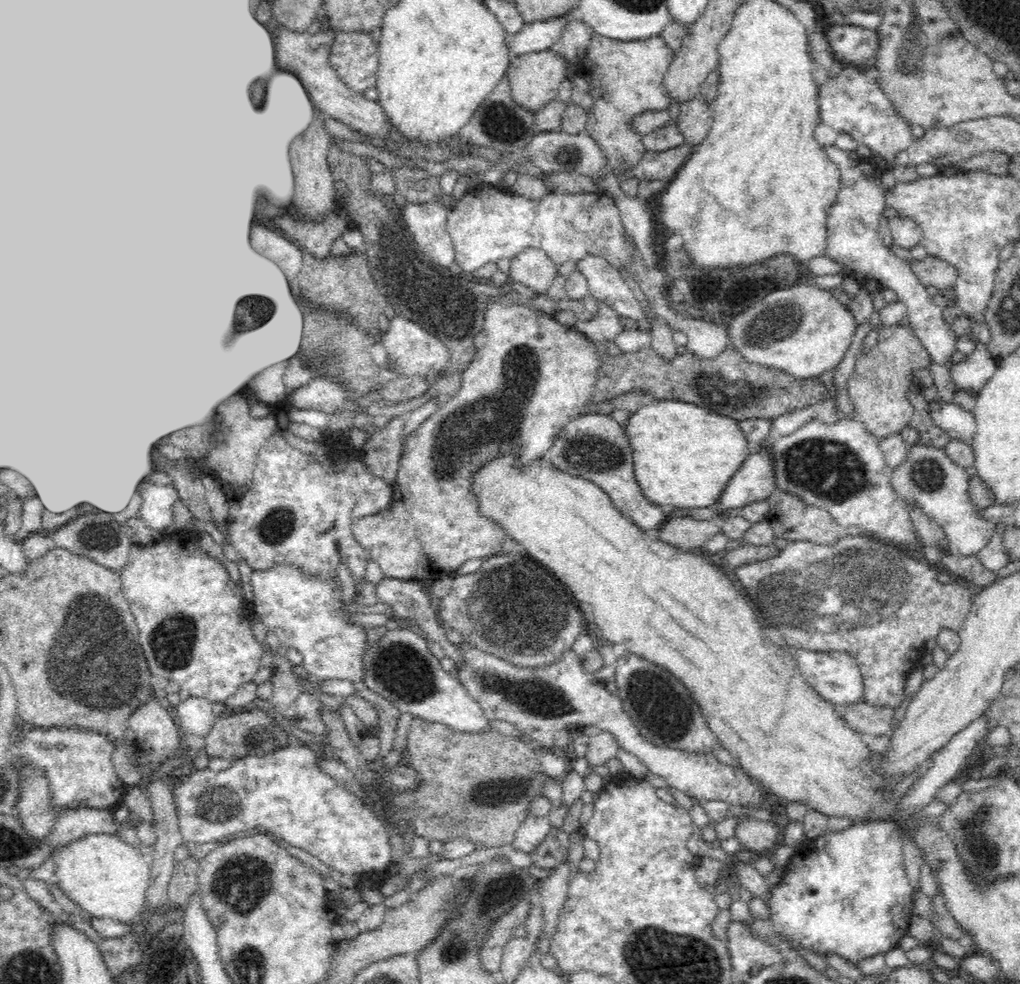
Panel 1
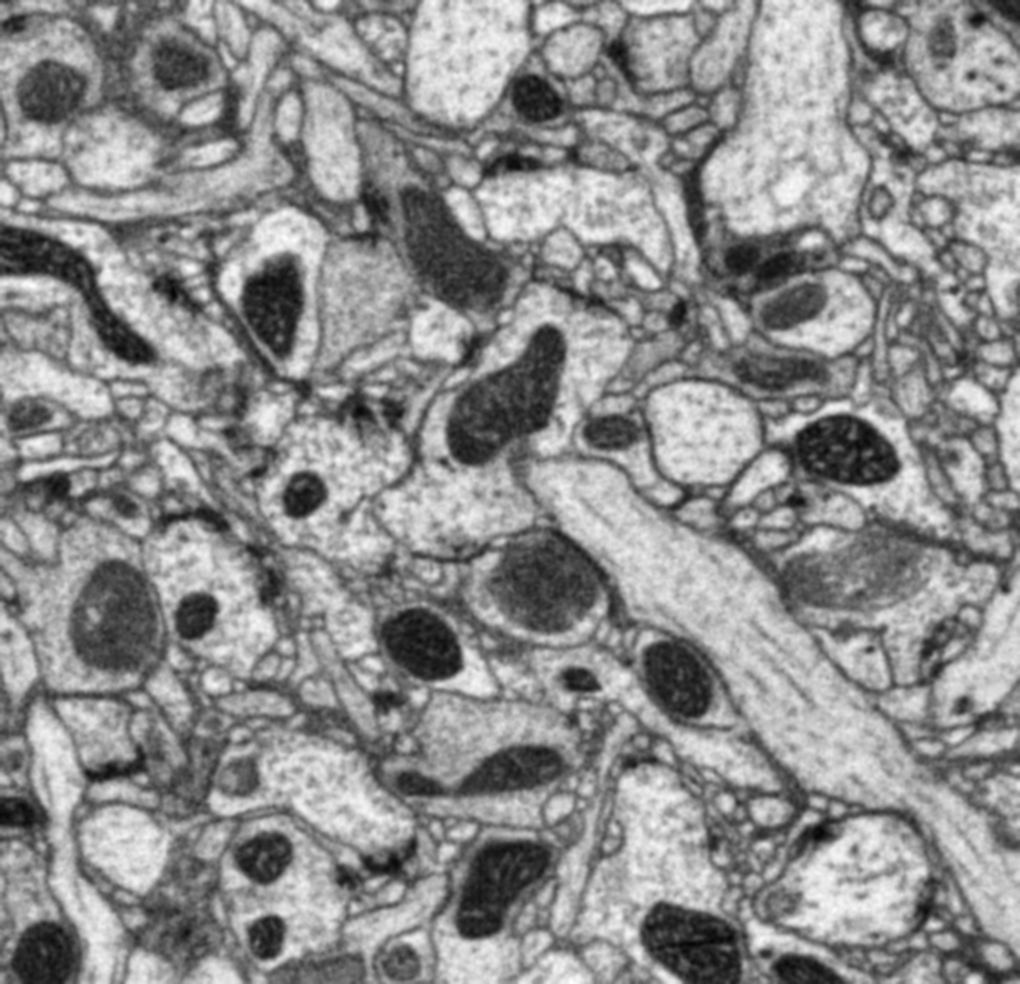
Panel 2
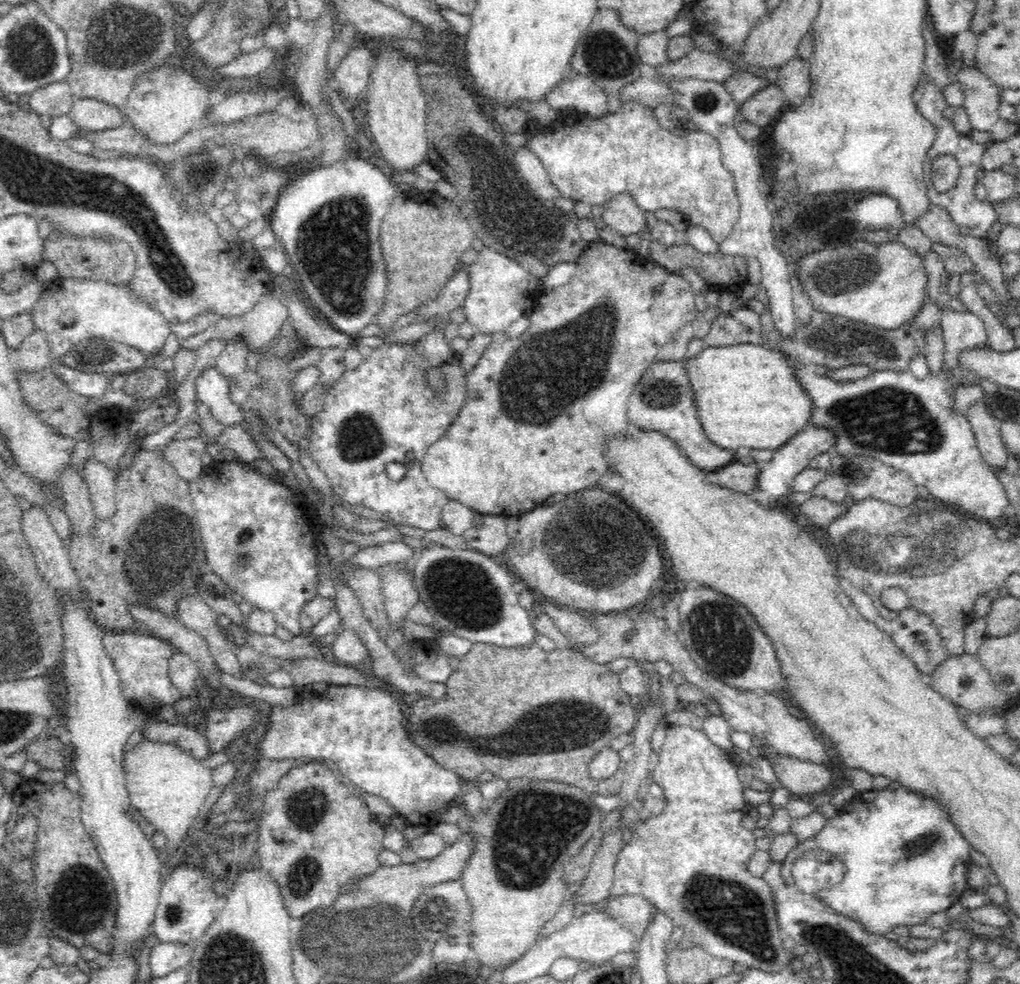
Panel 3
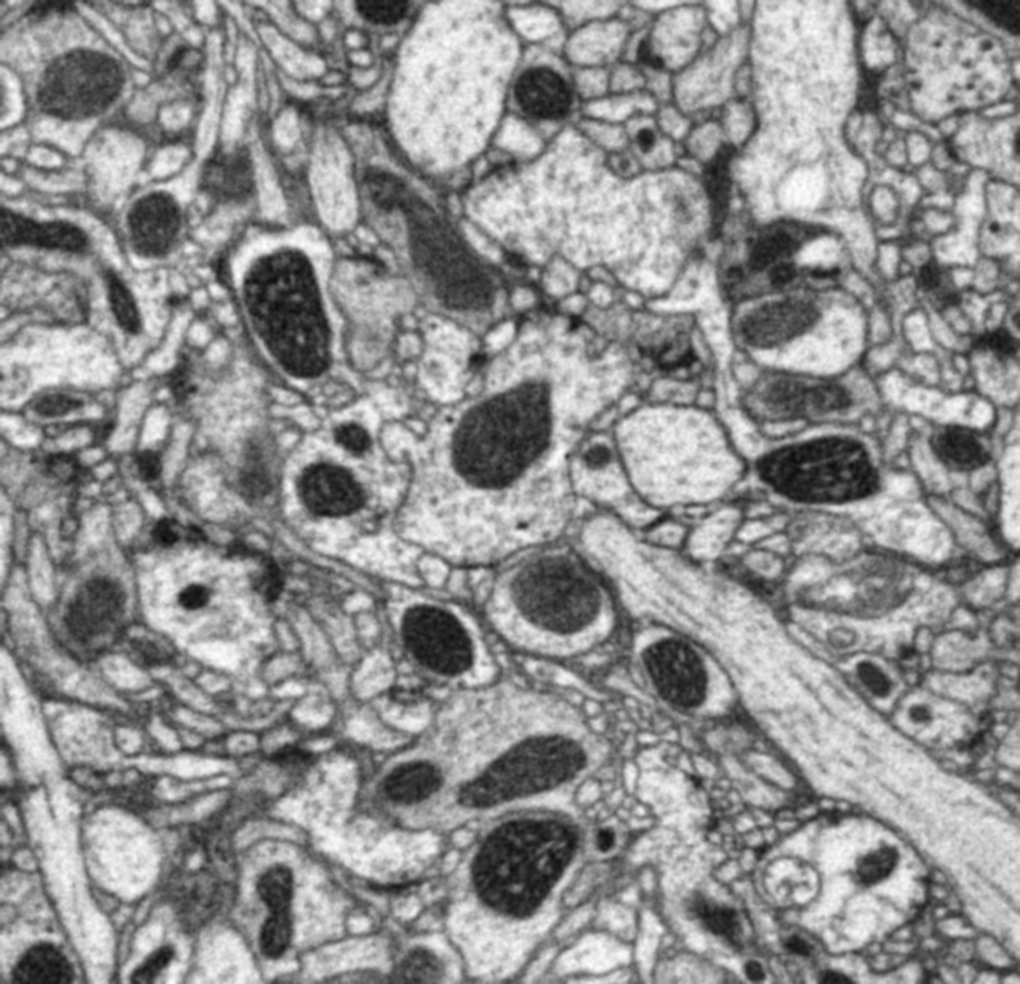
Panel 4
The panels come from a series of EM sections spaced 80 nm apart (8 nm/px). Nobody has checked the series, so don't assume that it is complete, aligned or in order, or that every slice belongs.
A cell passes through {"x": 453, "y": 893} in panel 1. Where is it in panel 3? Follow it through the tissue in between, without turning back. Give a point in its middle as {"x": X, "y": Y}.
{"x": 400, "y": 886}

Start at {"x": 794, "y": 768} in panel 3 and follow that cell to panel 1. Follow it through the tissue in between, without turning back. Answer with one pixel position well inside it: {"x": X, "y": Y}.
{"x": 757, "y": 835}

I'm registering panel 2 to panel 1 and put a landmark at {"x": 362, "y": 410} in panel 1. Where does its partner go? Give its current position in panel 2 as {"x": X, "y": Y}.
{"x": 387, "y": 382}

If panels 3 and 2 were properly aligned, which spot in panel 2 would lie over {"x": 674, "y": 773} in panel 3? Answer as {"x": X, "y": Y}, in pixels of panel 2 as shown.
{"x": 635, "y": 813}

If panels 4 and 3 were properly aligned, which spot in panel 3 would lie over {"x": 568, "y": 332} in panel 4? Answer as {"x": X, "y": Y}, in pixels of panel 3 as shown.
{"x": 632, "y": 272}

